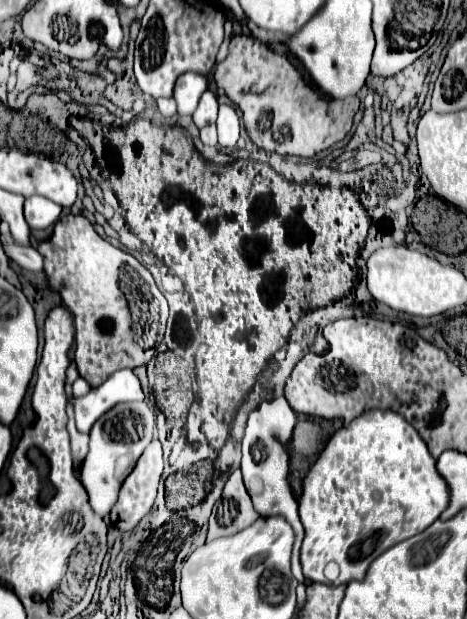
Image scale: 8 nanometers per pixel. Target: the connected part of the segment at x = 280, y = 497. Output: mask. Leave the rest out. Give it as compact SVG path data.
M277 397L273 401L263 401L249 415L249 421L247 421L247 429L245 429L245 437L243 437L241 471L243 471L247 493L253 499L255 511L261 517L281 515L295 529L295 547L293 547L291 567L293 567L295 579L299 583L303 583L305 577L301 573L301 563L299 563L299 549L301 549L301 541L303 541L303 525L299 521L297 501L295 501L291 485L289 485L289 453L287 453L287 443L291 441L295 423L297 423L297 413L289 407L285 397Z

